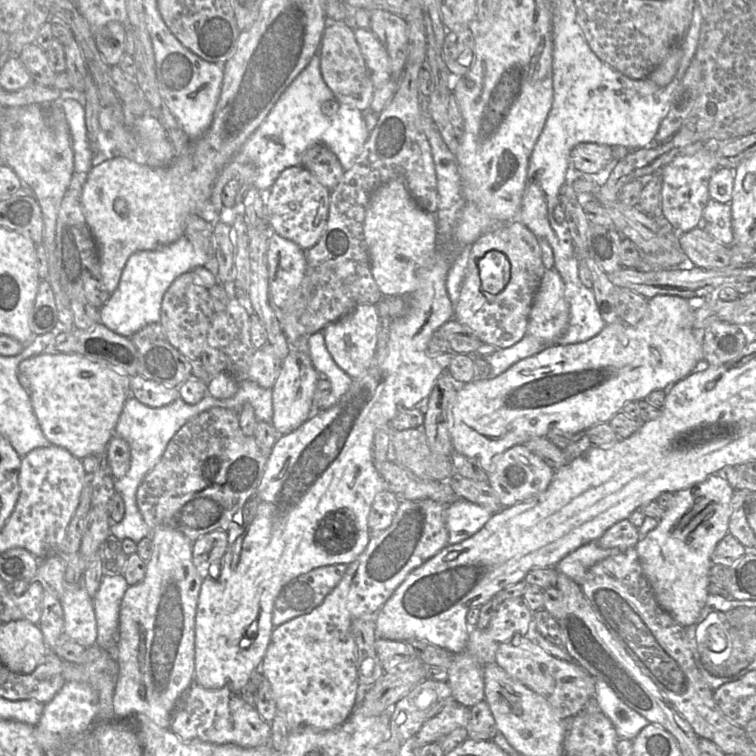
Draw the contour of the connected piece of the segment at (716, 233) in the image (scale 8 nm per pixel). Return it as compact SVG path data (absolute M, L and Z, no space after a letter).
M710 198L697 227L709 233L730 249L734 240L731 201L721 203Z

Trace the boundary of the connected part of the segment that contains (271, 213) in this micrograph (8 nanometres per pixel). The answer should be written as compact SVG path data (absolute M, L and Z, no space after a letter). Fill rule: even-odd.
M302 165L282 171L265 196L265 219L271 233L293 241L304 251L313 247L327 223L330 192Z

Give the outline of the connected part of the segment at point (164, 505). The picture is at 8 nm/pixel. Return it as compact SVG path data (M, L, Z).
M221 407L211 408L192 418L171 438L160 462L145 476L139 485L136 493L137 506L145 523L151 531L157 526L167 526L181 532L192 542L195 542L201 536L216 530L227 532L235 513L242 509L246 501L260 484L265 471L267 459L268 457L262 453L257 445L255 437L245 436L241 431L238 412Z

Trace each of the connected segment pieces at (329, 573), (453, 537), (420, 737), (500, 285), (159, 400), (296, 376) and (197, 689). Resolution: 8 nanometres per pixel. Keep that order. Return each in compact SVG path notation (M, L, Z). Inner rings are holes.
M346 564L315 568L287 583L278 594L272 610L272 624L277 627L319 606L336 587L347 570Z
M459 499L445 510L449 545L472 537L491 519L494 513L475 503Z
M454 699L441 708L441 710L426 721L415 734L417 751L420 747L437 742L443 736L459 727L467 727L470 720L470 708Z
M497 250L487 252L479 260L478 268L482 288L488 293L500 293L510 280L510 262L502 252Z
M140 375L130 377L130 393L151 408L166 406L180 397L177 388L168 388Z
M291 345L288 355L282 360L281 370L272 387L272 426L279 435L292 432L307 421L314 412L314 393L320 374L314 369L305 349Z
M193 683L179 698L170 730L182 741L199 739L213 744L235 744L255 748L270 744L271 725L263 720L256 708L245 702L240 693L228 687L206 689Z

